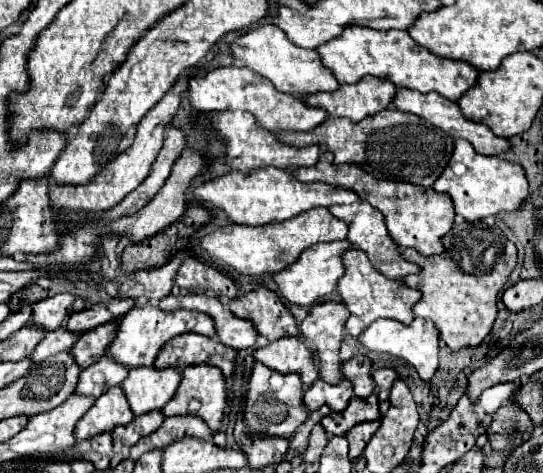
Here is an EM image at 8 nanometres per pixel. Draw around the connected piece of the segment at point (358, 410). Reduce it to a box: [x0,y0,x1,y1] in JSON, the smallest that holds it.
[349,393,381,429]

